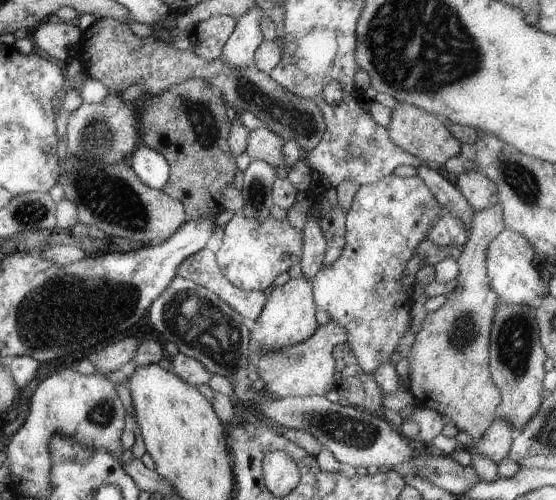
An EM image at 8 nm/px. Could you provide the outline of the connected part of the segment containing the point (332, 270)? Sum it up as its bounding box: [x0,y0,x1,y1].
[312,174,442,375]

